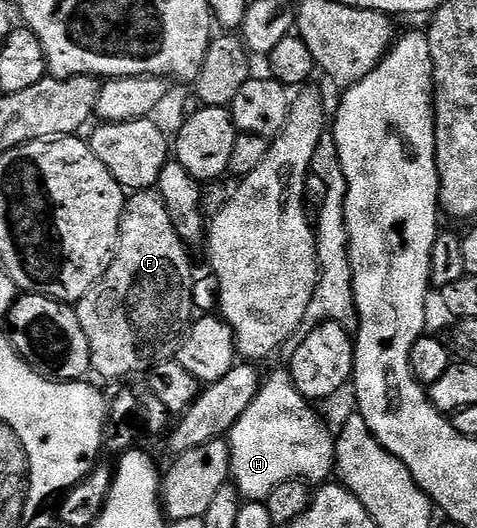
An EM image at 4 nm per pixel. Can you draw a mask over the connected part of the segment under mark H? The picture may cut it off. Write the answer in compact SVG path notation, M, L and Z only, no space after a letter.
M287 370L276 371L272 377L263 382L259 394L256 395L254 401L250 403L250 409L246 409L246 413L242 413L242 417L238 417L238 421L233 425L231 431L228 432L226 438L228 440L228 448L230 449L230 461L232 462L232 473L230 476L231 482L234 484L241 496L248 501L266 501L274 489L283 482L290 482L294 480L305 480L312 485L320 485L325 481L333 478L336 469L336 440L333 432L328 432L326 424L320 420L320 415L315 411L313 404L302 397L302 393L298 393L298 389L294 385L291 374Z

